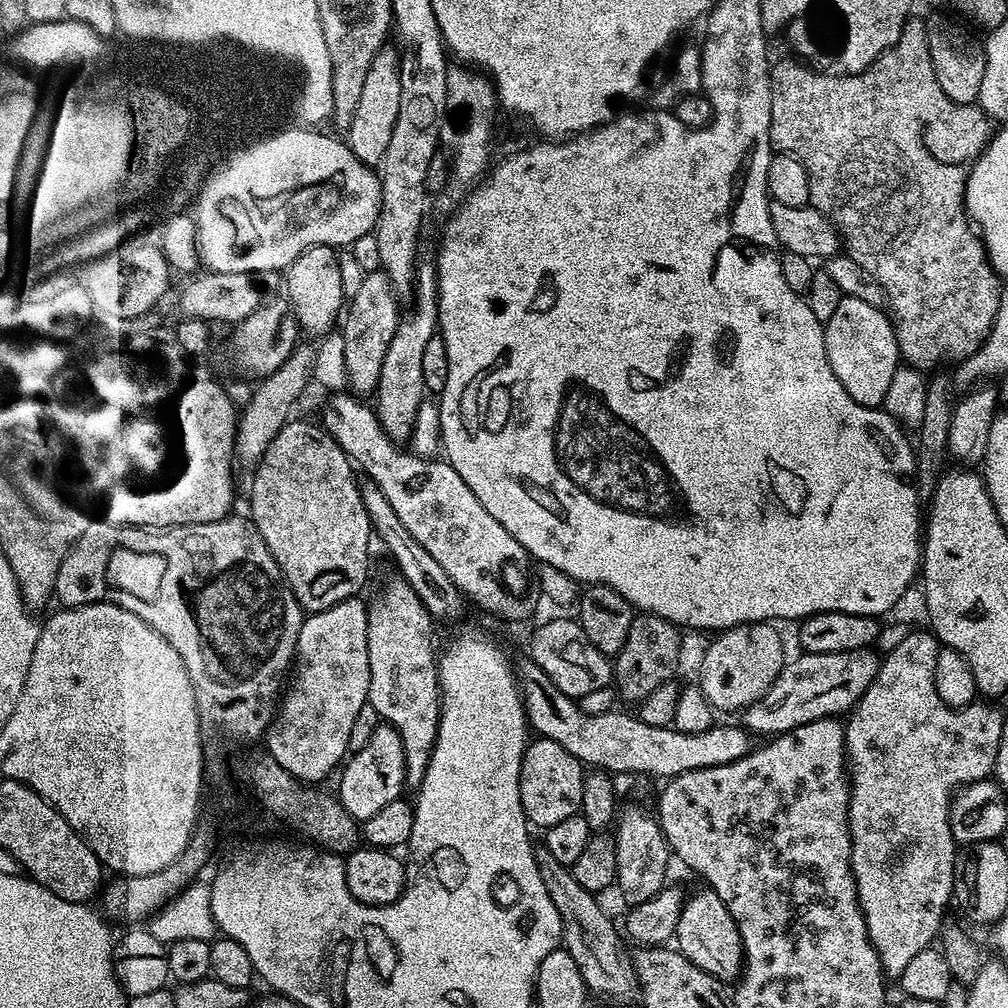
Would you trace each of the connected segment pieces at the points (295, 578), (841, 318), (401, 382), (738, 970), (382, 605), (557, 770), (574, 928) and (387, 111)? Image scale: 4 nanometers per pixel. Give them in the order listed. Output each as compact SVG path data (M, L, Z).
M289 419L282 426L263 459L255 465L250 519L258 534L262 534L274 562L278 562L288 589L296 595L305 613L311 614L363 593L368 580L368 547L372 540L374 544L374 529L364 508L361 485L356 484L358 472L351 457L319 423L296 419Z
M844 295L842 302L838 302L838 310L834 310L833 316L824 325L824 345L830 370L834 370L846 394L862 406L881 407L886 390L890 390L890 382L902 364L896 329L891 319L881 309L870 306L870 302Z
M421 263L414 281L414 301L412 317L401 319L394 338L390 340L390 350L382 358L382 374L376 384L374 409L380 420L381 428L395 442L407 441L416 425L416 416L421 404L426 400L426 389L422 378L422 356L426 346L438 335L440 311L436 301L436 266L435 263Z
M702 888L702 891L685 899L674 942L677 951L683 953L692 964L718 977L725 984L737 981L743 973L744 943L737 923L726 909L726 904L712 889Z
M395 578L380 596L368 604L368 637L370 650L370 690L368 703L377 710L379 719L390 725L402 738L404 782L409 789L419 789L426 766L436 748L440 725L440 673L438 648L432 645L432 615L402 578Z
M536 738L529 743L524 752L524 761L520 771L520 797L529 825L546 830L554 822L563 822L565 818L577 815L582 802L582 786L586 775L585 765L580 763L570 750L562 750L558 742Z
M540 846L535 851L536 865L542 874L542 883L546 885L546 894L550 894L550 902L554 902L554 906L558 906L558 914L562 918L562 926L564 927L562 946L570 954L570 958L574 958L574 962L578 962L584 985L588 988L589 993L593 997L605 996L608 1000L632 1000L635 996L637 999L640 992L640 982L636 979L636 965L630 956L624 953L624 948L620 945L621 933L618 928L618 933L616 933L611 918L604 913L603 906L596 901L599 899L590 890L586 890L586 886L578 883L578 878L574 878L571 867L558 862L558 858L554 858L554 854L550 854L548 848Z
M393 47L390 48L382 48L368 69L358 106L346 132L348 145L353 154L371 168L381 165L384 161L401 102L399 53Z

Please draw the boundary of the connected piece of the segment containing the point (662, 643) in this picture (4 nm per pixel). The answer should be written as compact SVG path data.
M651 614L635 617L624 648L614 657L614 688L621 701L641 702L676 676L676 667L680 664L680 635L681 629L666 618Z

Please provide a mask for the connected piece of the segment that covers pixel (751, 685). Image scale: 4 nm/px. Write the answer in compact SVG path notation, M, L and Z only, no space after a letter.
M775 623L740 624L737 628L726 628L704 652L704 661L700 664L699 688L712 703L713 709L724 712L736 712L748 708L778 678L786 663L784 640Z

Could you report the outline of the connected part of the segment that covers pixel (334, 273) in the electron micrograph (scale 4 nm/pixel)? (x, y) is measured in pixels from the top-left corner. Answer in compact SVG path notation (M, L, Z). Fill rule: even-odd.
M319 244L307 248L297 260L286 269L286 288L288 284L287 303L291 304L301 329L317 338L331 333L337 327L342 316L342 309L346 304L346 297L342 290L342 274L338 252L331 244Z

